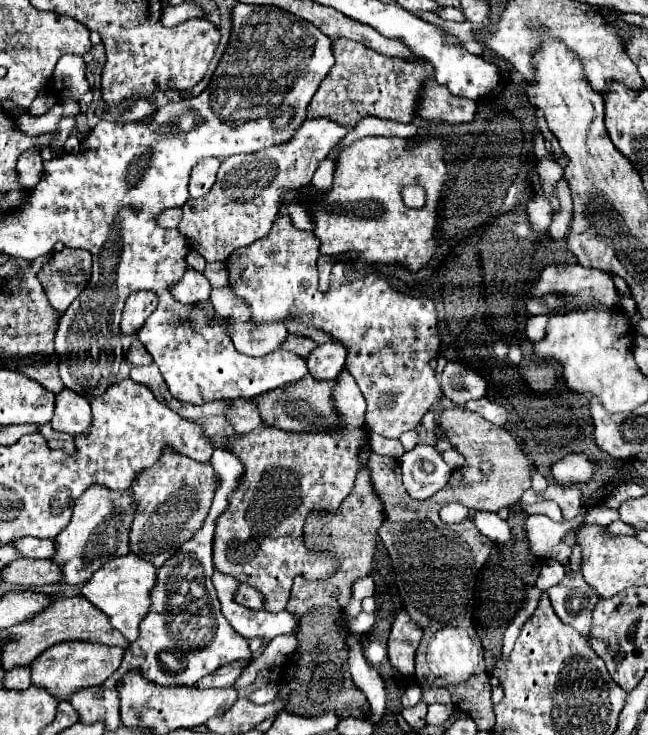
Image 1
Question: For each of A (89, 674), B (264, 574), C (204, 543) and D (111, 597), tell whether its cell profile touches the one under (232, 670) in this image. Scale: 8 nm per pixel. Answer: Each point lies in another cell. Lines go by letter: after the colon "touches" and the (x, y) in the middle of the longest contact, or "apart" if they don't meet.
A: apart
B: apart
C: touches (219, 667)
D: apart

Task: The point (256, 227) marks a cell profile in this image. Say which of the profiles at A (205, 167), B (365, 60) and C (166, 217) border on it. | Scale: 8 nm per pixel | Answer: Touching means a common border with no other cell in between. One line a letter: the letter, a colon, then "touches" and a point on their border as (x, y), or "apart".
A: touches (212, 183)
B: touches (331, 121)
C: touches (181, 217)

